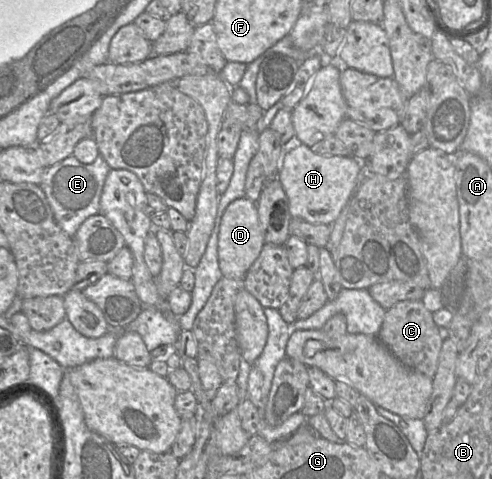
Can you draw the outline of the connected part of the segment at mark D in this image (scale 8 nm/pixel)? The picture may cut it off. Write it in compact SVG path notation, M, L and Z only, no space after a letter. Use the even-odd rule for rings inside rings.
M247 197L232 201L222 215L219 229L218 262L222 275L226 278L244 279L246 272L260 255L265 243L257 204Z

